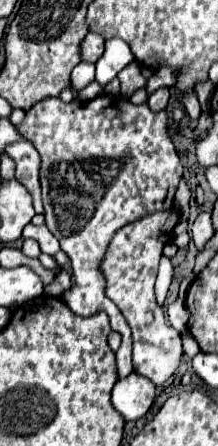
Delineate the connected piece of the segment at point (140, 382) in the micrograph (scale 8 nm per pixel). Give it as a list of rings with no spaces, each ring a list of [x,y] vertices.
[[[130,373],[124,379],[118,379],[112,389],[112,405],[126,419],[136,421],[146,415],[156,397],[156,385],[144,375]]]

